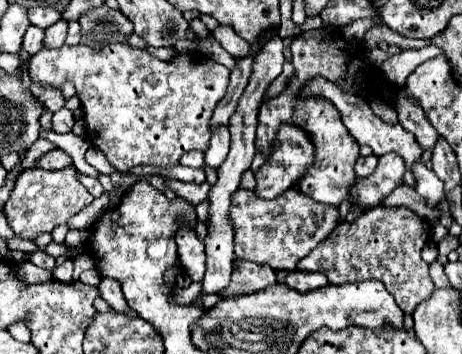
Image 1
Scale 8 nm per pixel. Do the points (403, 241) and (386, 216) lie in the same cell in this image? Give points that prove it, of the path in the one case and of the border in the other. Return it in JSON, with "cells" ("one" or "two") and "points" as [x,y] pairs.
{"cells":"one","points":[[402,225]]}

